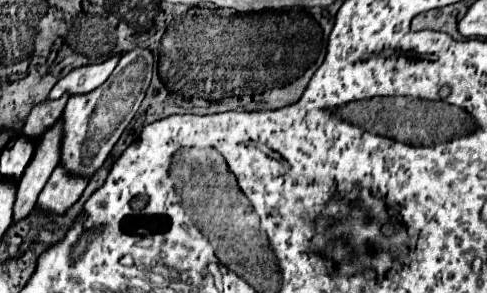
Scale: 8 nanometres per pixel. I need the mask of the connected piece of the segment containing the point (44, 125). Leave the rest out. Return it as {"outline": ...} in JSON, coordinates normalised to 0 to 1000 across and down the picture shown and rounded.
{"outline":[[[129,321],[125,334],[117,341],[92,341],[92,348],[80,348],[64,382],[60,382],[60,403],[51,403],[51,423],[47,423],[47,457],[60,464],[60,471],[80,471],[101,430],[113,423],[113,410],[125,396],[129,369],[133,369],[133,348],[142,341],[142,321]]]}

